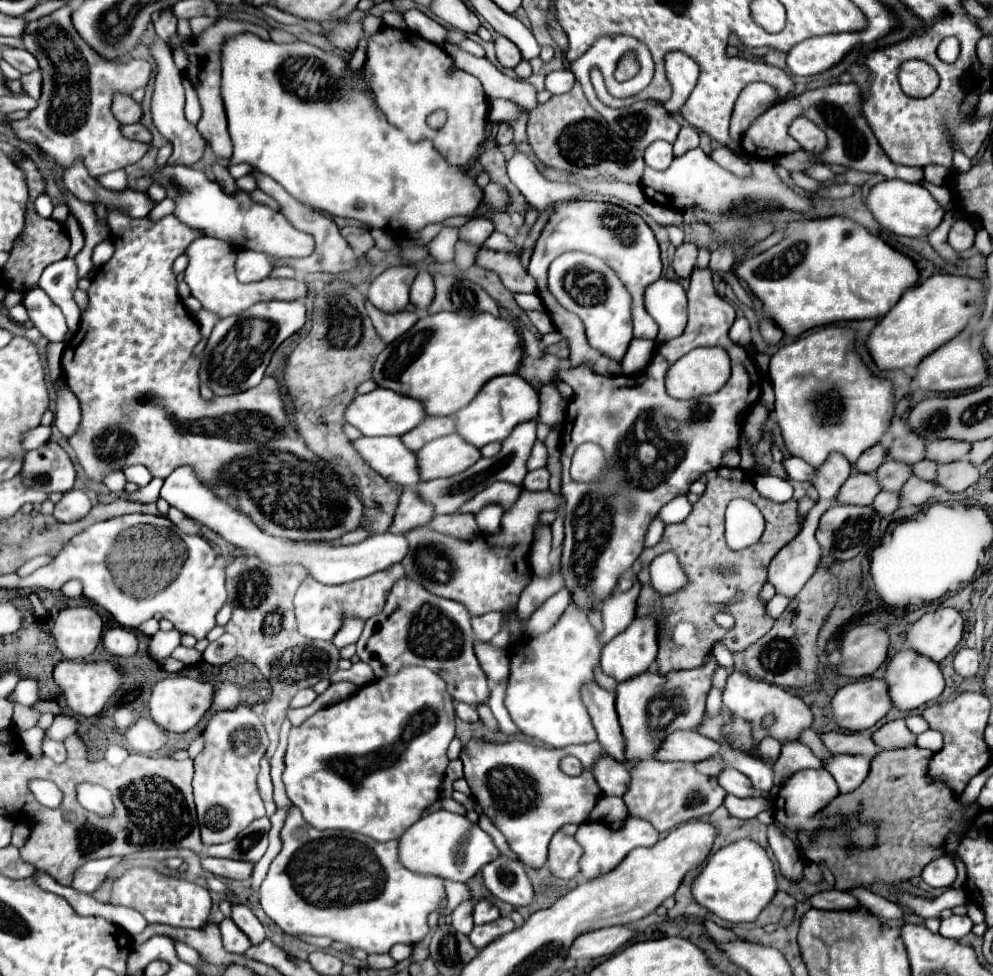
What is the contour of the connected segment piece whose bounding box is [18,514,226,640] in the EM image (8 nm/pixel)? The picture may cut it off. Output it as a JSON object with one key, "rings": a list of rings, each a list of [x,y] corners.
{"rings":[[[126,514],[92,524],[76,534],[54,562],[20,578],[18,586],[60,590],[68,580],[80,580],[83,595],[106,608],[124,628],[138,628],[160,614],[196,640],[206,638],[216,626],[216,612],[226,602],[226,572],[216,564],[210,542],[184,534],[164,516],[150,514]]]}

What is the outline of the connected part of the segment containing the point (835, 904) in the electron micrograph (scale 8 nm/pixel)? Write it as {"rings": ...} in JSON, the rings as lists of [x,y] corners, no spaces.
{"rings":[[[826,890],[810,898],[814,908],[820,910],[856,910],[862,908],[860,902],[850,894],[850,892],[840,892],[840,890]]]}

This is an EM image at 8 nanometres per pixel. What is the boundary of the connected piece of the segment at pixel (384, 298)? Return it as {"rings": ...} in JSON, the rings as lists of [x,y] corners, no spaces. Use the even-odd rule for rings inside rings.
{"rings":[[[400,264],[376,276],[368,288],[368,300],[384,312],[400,312],[408,306],[408,290],[418,276],[416,264]]]}

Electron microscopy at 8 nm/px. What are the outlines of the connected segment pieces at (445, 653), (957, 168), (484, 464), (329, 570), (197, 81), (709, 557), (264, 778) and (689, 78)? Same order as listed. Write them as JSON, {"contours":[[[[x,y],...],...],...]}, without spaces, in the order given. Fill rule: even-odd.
{"contours":[[[[404,576],[394,582],[384,610],[366,620],[364,632],[356,644],[356,654],[362,662],[372,666],[376,678],[396,674],[402,666],[426,666],[446,682],[446,690],[456,702],[478,706],[490,696],[490,686],[474,656],[470,618],[472,616],[460,602],[430,594],[422,584]]],[[[954,145],[954,154],[953,154],[953,164],[952,170],[954,172],[966,172],[966,170],[970,170],[972,168],[972,164],[970,164],[970,158],[966,158],[966,156]]],[[[536,420],[524,422],[514,428],[514,432],[502,442],[502,450],[492,458],[480,458],[474,466],[464,470],[464,474],[456,474],[454,478],[434,478],[430,482],[418,482],[412,490],[422,496],[424,502],[430,502],[434,506],[436,514],[454,514],[464,502],[474,498],[474,494],[482,492],[486,486],[494,484],[496,480],[522,484],[526,476],[526,460],[530,456],[532,444],[536,440]]],[[[180,466],[174,470],[160,490],[160,498],[164,498],[170,506],[178,508],[186,516],[194,518],[202,526],[210,528],[218,536],[222,536],[232,546],[244,550],[246,554],[254,554],[262,558],[262,562],[270,562],[272,566],[288,566],[288,564],[302,564],[312,578],[316,578],[322,584],[344,584],[352,582],[364,576],[370,576],[374,572],[386,570],[392,564],[402,562],[408,550],[408,542],[400,534],[374,534],[368,540],[360,544],[348,544],[348,546],[328,546],[328,544],[312,544],[312,542],[292,542],[288,538],[278,538],[266,534],[260,526],[252,522],[250,516],[242,514],[240,510],[232,510],[228,502],[218,498],[210,486],[200,482],[200,478],[194,474],[192,466]]],[[[218,20],[212,28],[204,30],[204,34],[196,40],[192,40],[190,44],[186,44],[186,52],[188,52],[188,68],[186,68],[186,78],[194,84],[198,98],[200,98],[200,106],[202,106],[202,118],[198,122],[198,132],[206,138],[206,142],[212,146],[214,154],[222,160],[230,160],[232,156],[232,140],[228,134],[228,126],[226,126],[226,112],[224,112],[224,104],[220,98],[220,46],[224,42],[224,38],[240,34],[240,32],[254,32],[258,34],[262,40],[268,40],[268,30],[260,24],[254,22],[246,22],[246,20]]],[[[720,466],[716,470],[706,472],[706,478],[708,478],[706,492],[694,504],[690,516],[680,524],[666,526],[662,540],[654,548],[644,548],[644,552],[640,554],[642,568],[636,578],[642,582],[642,590],[636,602],[636,616],[638,618],[652,616],[658,620],[658,658],[656,662],[658,662],[660,674],[702,666],[704,658],[712,652],[712,646],[718,640],[724,642],[730,648],[730,652],[742,652],[772,628],[772,620],[764,618],[766,612],[764,612],[764,604],[760,602],[758,594],[762,586],[766,584],[766,568],[770,560],[776,556],[776,552],[782,546],[786,546],[798,534],[802,526],[796,514],[796,500],[790,500],[784,504],[770,502],[768,498],[758,494],[754,484],[746,480],[740,468]],[[734,498],[746,498],[754,502],[766,518],[766,530],[762,538],[756,544],[744,550],[738,550],[738,552],[730,550],[724,540],[724,510],[728,502]],[[668,550],[678,554],[680,564],[688,572],[690,584],[684,590],[680,590],[676,596],[656,596],[650,586],[648,566],[658,554],[668,552]],[[716,612],[732,614],[736,618],[736,626],[732,630],[720,628],[712,618]],[[678,622],[690,622],[696,626],[696,644],[692,650],[676,646],[672,638],[666,638],[666,632],[670,634]]],[[[264,756],[262,762],[260,762],[260,774],[258,774],[258,788],[260,788],[260,794],[262,794],[262,800],[266,804],[266,812],[268,816],[272,816],[276,812],[276,804],[272,800],[272,782],[270,782],[270,764],[268,764],[268,758]]],[[[670,52],[664,58],[664,66],[666,66],[666,78],[672,86],[671,98],[663,105],[670,113],[678,113],[682,108],[682,104],[686,102],[688,94],[694,90],[696,80],[698,80],[698,64],[680,52]]]]}

